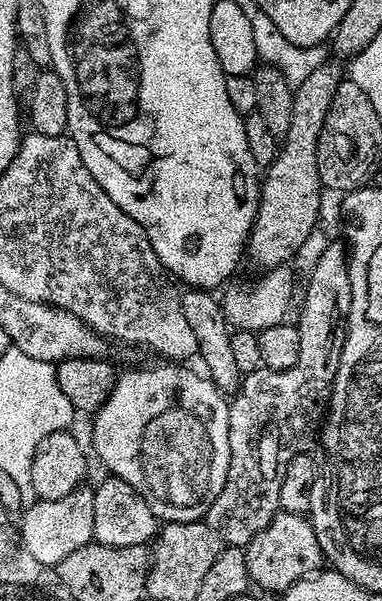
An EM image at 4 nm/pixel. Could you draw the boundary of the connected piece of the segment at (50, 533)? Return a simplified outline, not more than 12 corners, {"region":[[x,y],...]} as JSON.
{"region":[[89,486],[38,499],[20,536],[53,568],[94,537]]}

